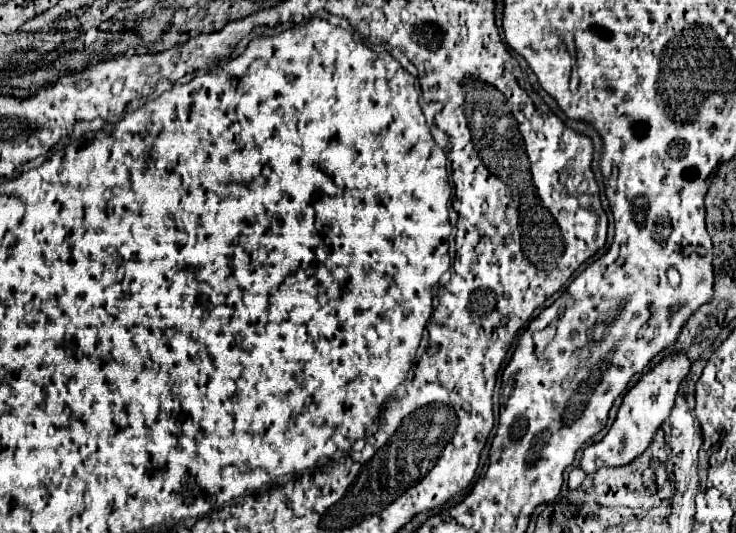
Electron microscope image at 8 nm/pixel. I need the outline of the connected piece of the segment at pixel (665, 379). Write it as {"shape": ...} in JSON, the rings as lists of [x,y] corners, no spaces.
{"shape":[[[676,354],[676,356],[662,360],[654,370],[644,374],[640,378],[640,382],[624,394],[622,406],[620,406],[616,420],[610,426],[608,434],[600,442],[596,442],[584,450],[580,468],[586,474],[594,474],[600,468],[626,466],[632,460],[636,460],[650,446],[650,442],[654,440],[654,436],[660,430],[660,426],[664,424],[664,420],[670,416],[670,412],[674,408],[674,398],[676,398],[678,386],[686,378],[688,368],[690,368],[690,360],[684,354]]]}

